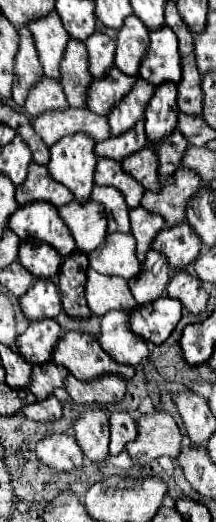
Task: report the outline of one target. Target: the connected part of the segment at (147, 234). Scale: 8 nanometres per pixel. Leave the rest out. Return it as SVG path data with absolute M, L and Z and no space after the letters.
M143 207L131 209L129 219L131 219L131 235L137 241L137 259L143 261L147 251L151 249L151 243L153 243L155 235L163 229L165 221L157 213L151 213Z

